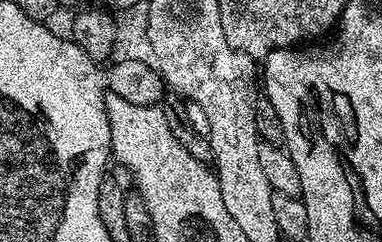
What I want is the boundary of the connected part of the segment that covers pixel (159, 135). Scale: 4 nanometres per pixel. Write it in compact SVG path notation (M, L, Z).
M109 92L105 96L110 135L112 136L111 156L116 157L132 172L136 180L135 192L140 194L150 211L152 221L176 221L180 217L180 205L184 205L184 193L180 193L180 181L192 177L194 155L182 147L168 126L167 116L153 106L135 106L118 95Z

